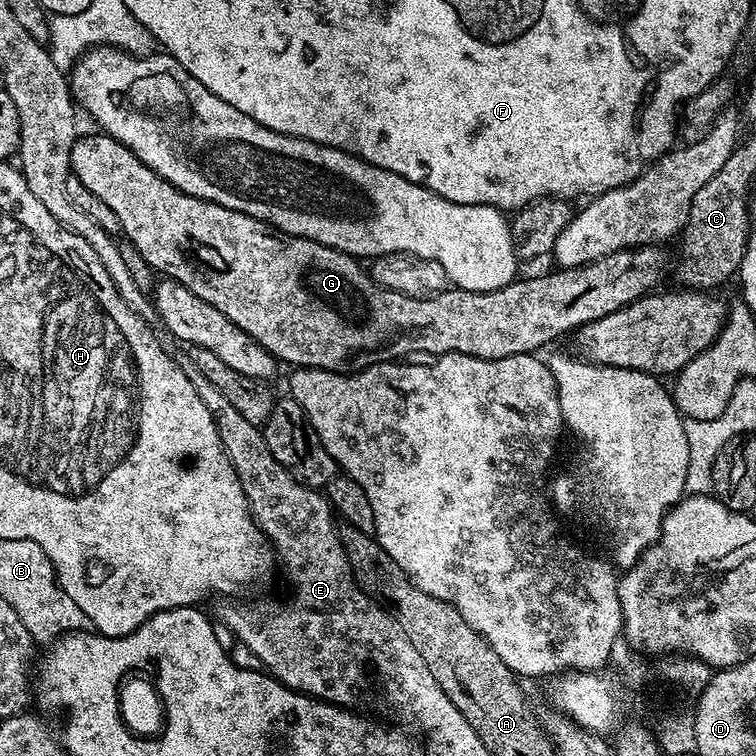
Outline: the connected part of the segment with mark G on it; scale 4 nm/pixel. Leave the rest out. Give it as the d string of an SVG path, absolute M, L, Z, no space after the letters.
M107 134L95 135L81 135L74 142L74 146L70 150L71 175L76 176L78 182L82 182L82 186L86 186L86 190L98 194L98 198L102 198L102 202L106 202L106 206L110 206L110 210L114 210L114 214L118 214L120 232L123 235L128 235L127 243L136 248L138 254L142 254L144 261L152 267L153 273L169 280L177 280L182 286L186 286L186 290L198 294L198 298L202 298L202 302L210 302L210 306L214 306L214 310L226 314L226 318L230 318L230 322L234 322L234 326L246 330L246 334L250 334L250 338L258 341L271 356L276 357L277 361L284 363L285 360L286 363L292 364L291 366L296 368L325 368L328 372L339 372L345 367L343 364L351 356L360 356L363 352L376 352L379 348L393 348L396 352L436 352L432 354L461 352L467 356L477 356L483 360L497 360L507 356L532 354L540 350L536 348L546 347L551 340L556 340L559 336L566 335L567 332L568 335L575 333L577 328L586 326L586 322L606 318L606 314L614 314L618 309L625 308L628 304L640 299L641 296L649 295L659 285L656 283L663 278L664 271L667 268L669 271L670 268L670 260L668 264L668 256L663 252L663 247L655 244L645 244L643 248L627 248L577 268L557 267L556 272L548 272L545 276L532 276L529 280L517 278L511 284L506 285L505 288L490 290L489 292L464 292L461 288L453 287L451 290L444 290L427 298L403 296L397 292L391 292L388 288L379 288L372 280L369 269L365 265L363 268L360 265L363 263L357 257L349 256L346 252L339 252L338 249L325 244L314 242L310 238L302 238L289 232L280 232L265 220L247 216L238 210L230 210L221 204L215 204L202 198L194 198L182 190L178 190L170 182L166 182L166 178L162 178L154 170L150 170L150 166L146 166L146 162L142 162L130 149L122 146L122 142L118 142L114 137Z

